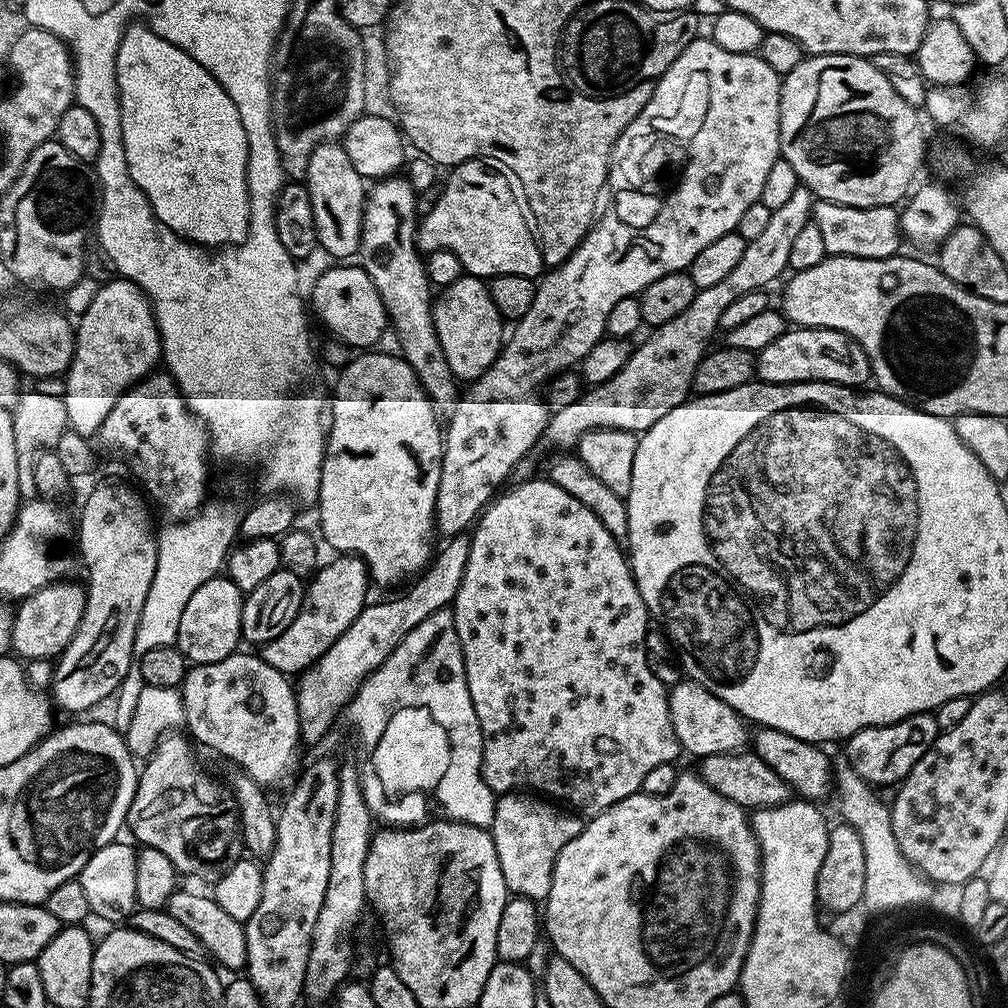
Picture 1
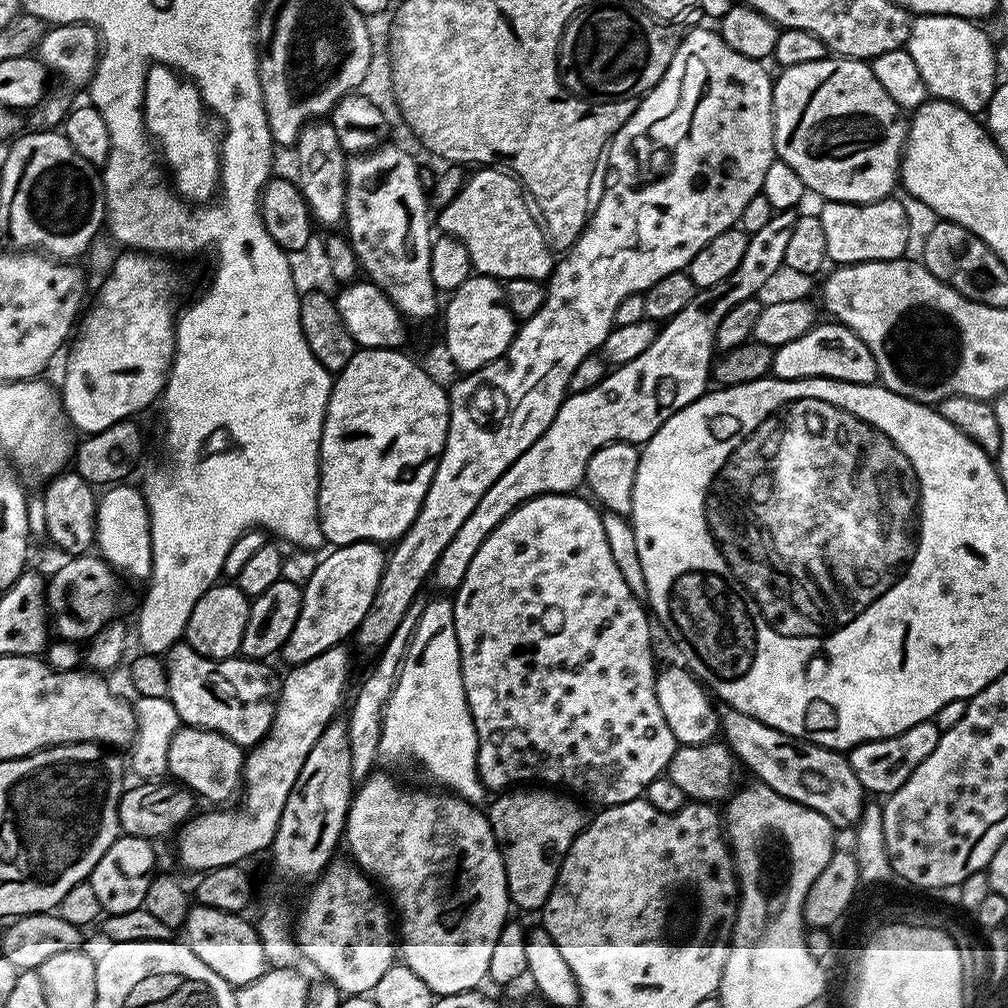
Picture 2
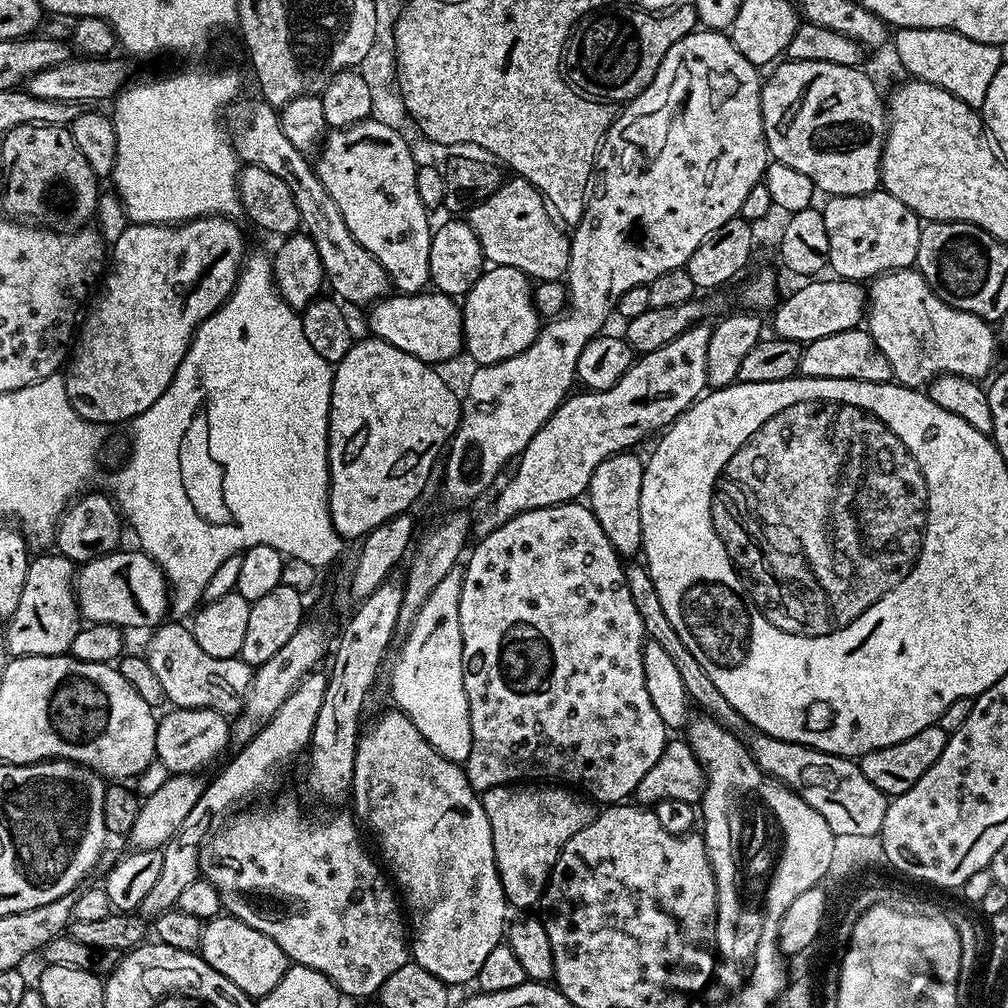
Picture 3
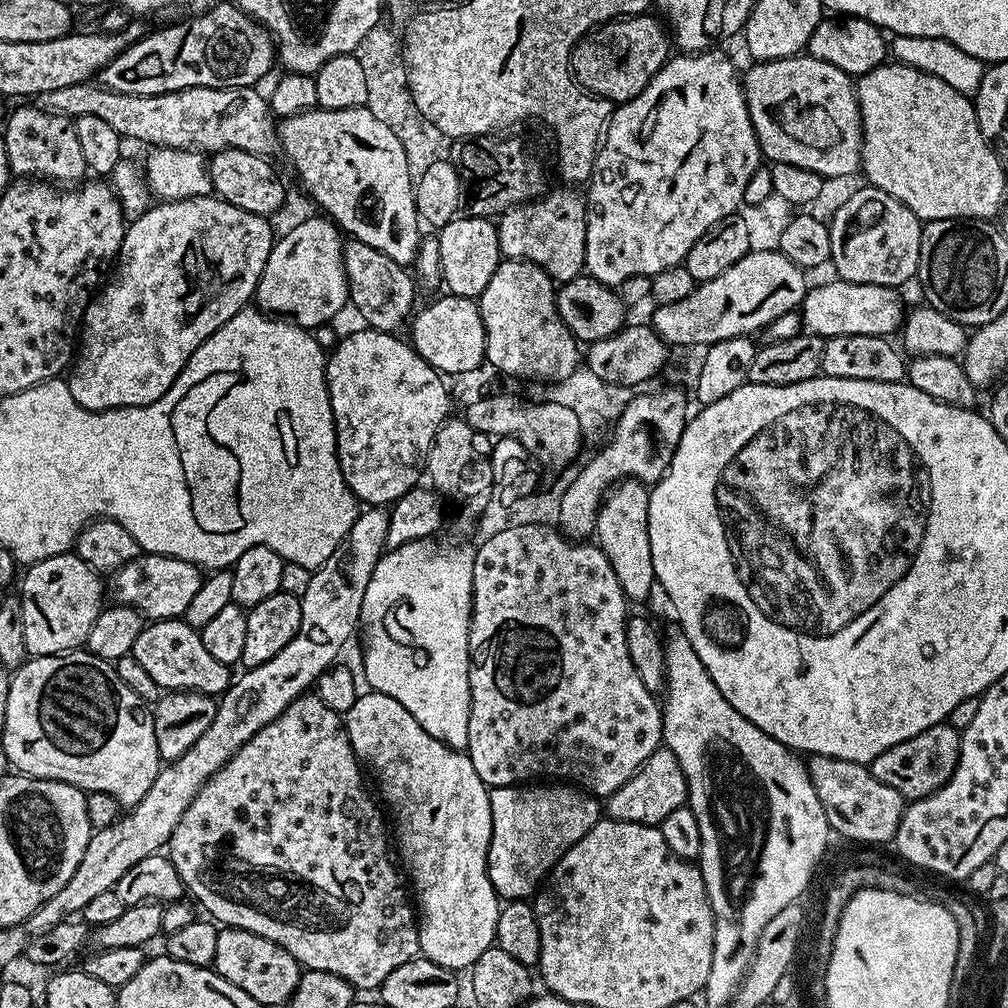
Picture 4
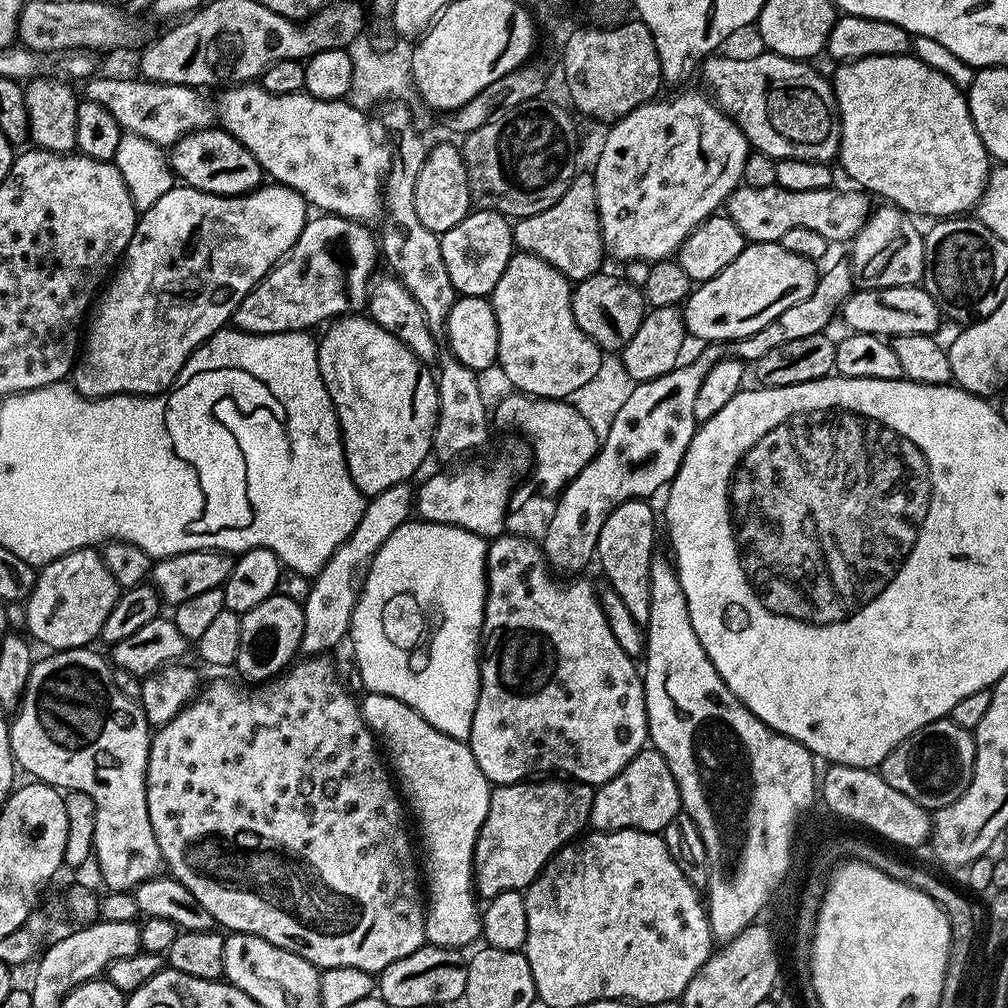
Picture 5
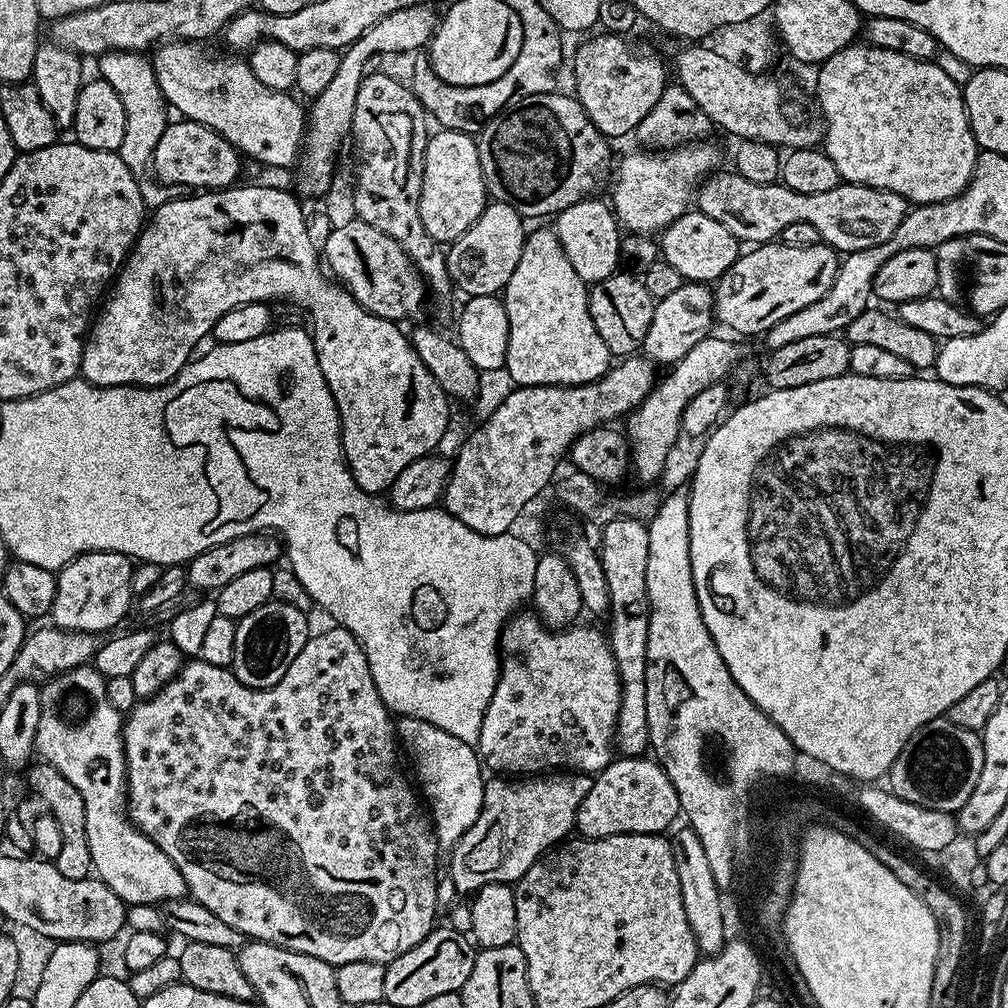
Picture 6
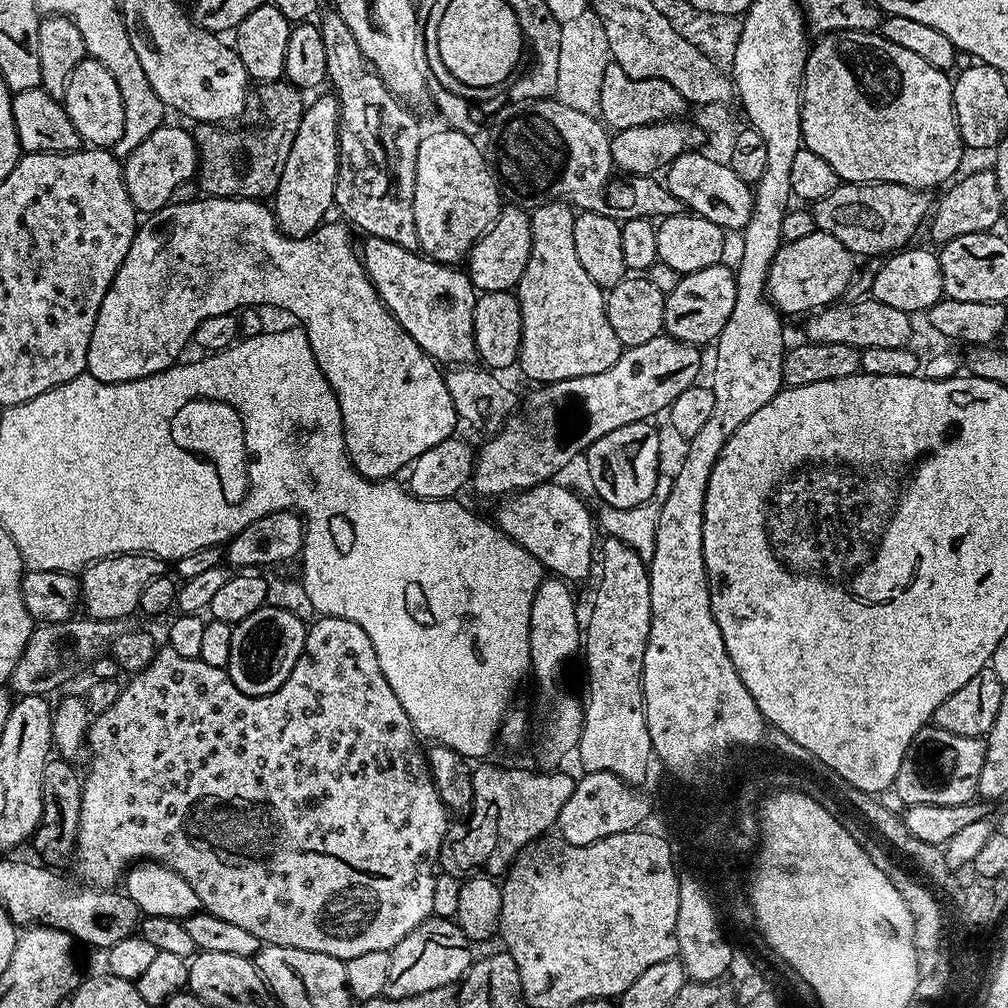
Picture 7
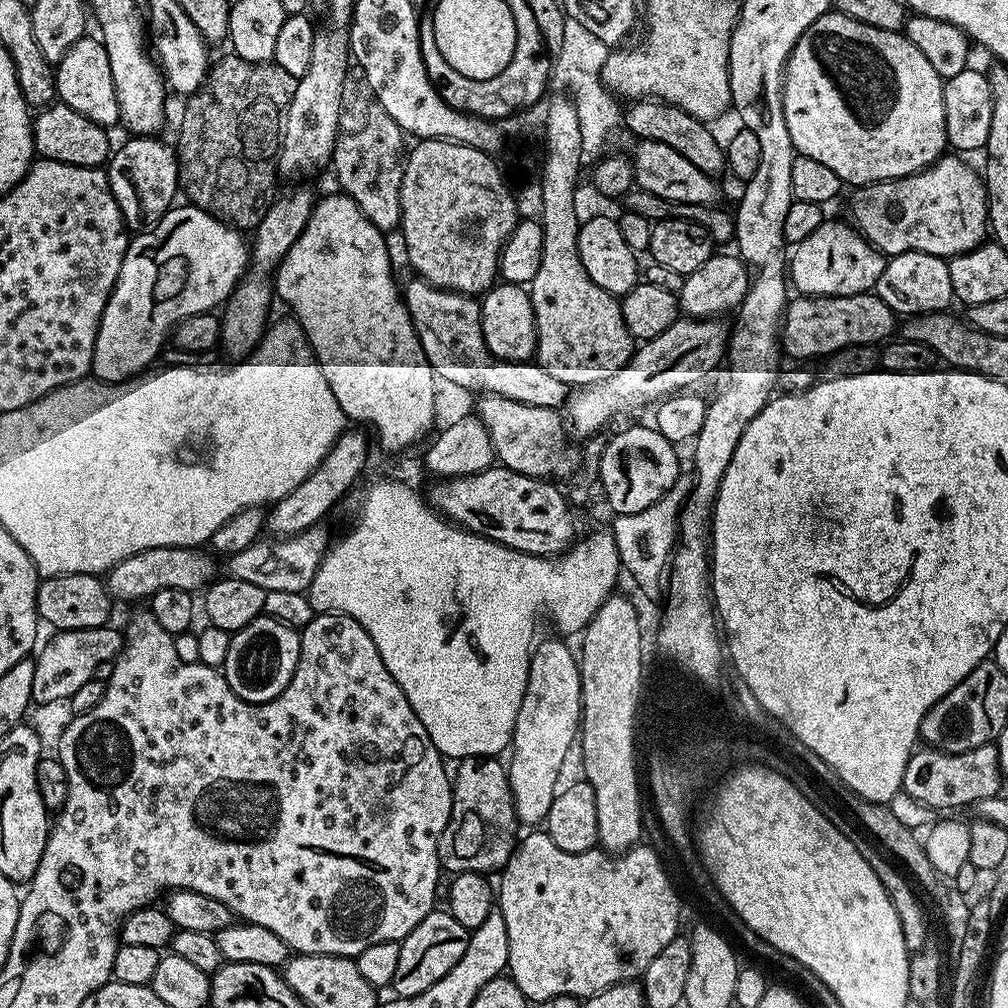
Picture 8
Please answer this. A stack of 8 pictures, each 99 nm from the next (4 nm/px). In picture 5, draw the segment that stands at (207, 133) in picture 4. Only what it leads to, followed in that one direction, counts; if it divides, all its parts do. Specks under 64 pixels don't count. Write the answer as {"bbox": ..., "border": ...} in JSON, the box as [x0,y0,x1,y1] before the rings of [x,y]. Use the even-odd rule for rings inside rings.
{"bbox":[83,74,214,146],"border":[[[97,74],[83,85],[83,99],[98,102],[98,106],[110,110],[114,122],[118,122],[124,132],[133,132],[161,146],[174,145],[191,132],[213,127],[214,108],[201,89],[189,88],[187,84],[159,84],[153,80],[135,79]]]}

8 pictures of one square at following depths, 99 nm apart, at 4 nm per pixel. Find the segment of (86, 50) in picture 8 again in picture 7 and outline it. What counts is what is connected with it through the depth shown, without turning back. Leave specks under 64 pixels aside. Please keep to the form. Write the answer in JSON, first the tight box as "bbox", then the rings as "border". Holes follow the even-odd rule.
{"bbox":[62,58,122,149],"border":[[[86,58],[74,66],[74,74],[70,74],[70,82],[66,82],[62,103],[66,114],[70,114],[70,122],[74,122],[74,130],[78,130],[85,145],[115,149],[118,138],[122,138],[122,94],[118,94],[118,82],[114,82],[114,74],[110,74],[102,62]]]}

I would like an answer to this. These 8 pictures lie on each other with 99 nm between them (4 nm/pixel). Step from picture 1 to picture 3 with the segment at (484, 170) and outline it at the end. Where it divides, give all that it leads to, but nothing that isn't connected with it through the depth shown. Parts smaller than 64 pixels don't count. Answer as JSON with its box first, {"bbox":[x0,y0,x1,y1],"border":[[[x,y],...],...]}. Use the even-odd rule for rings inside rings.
{"bbox":[466,178,572,282],"border":[[[519,178],[511,179],[505,179],[500,187],[491,192],[486,199],[475,201],[469,207],[472,209],[466,213],[467,222],[474,230],[484,251],[485,261],[492,266],[514,266],[514,270],[522,270],[525,276],[536,282],[541,280],[563,281],[568,270],[572,249],[569,233],[557,223],[544,196],[530,181]]]}

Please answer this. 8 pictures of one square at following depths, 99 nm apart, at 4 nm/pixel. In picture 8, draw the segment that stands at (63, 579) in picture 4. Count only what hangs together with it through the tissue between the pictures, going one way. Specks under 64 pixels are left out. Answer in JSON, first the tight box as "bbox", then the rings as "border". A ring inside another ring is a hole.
{"bbox":[106,546,217,602],"border":[[[162,546],[142,550],[108,569],[106,573],[108,595],[112,597],[113,601],[120,602],[120,600],[147,601],[160,588],[186,590],[196,594],[207,589],[208,585],[213,583],[214,577],[217,575],[217,573],[215,574],[215,562],[217,563],[213,553],[200,546],[195,548]]]}

